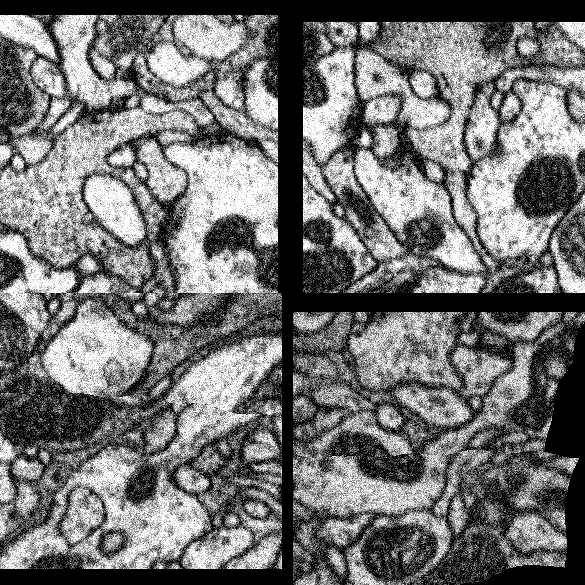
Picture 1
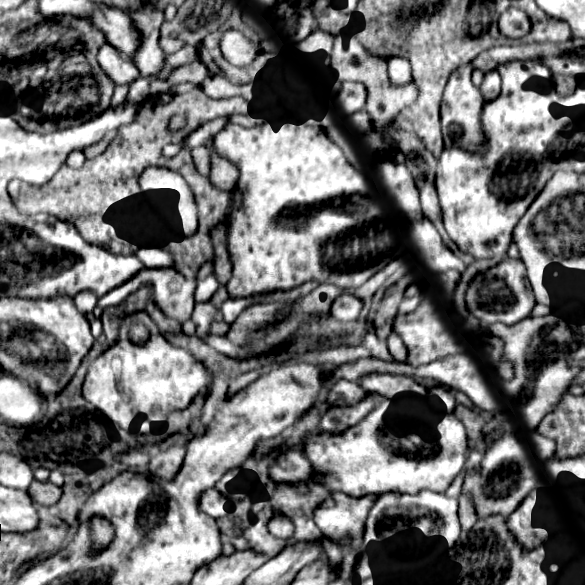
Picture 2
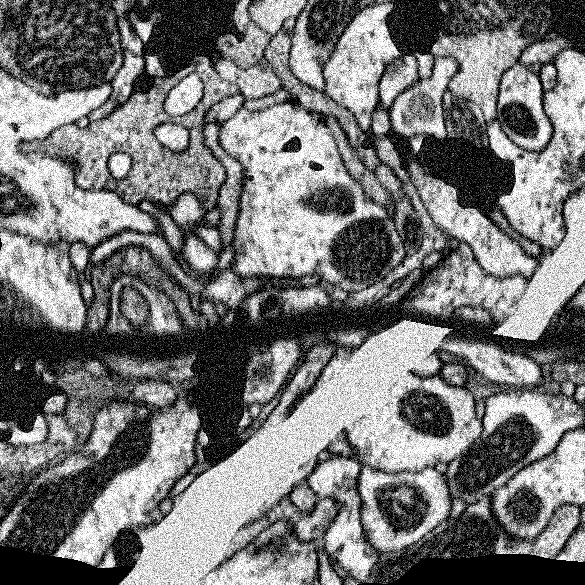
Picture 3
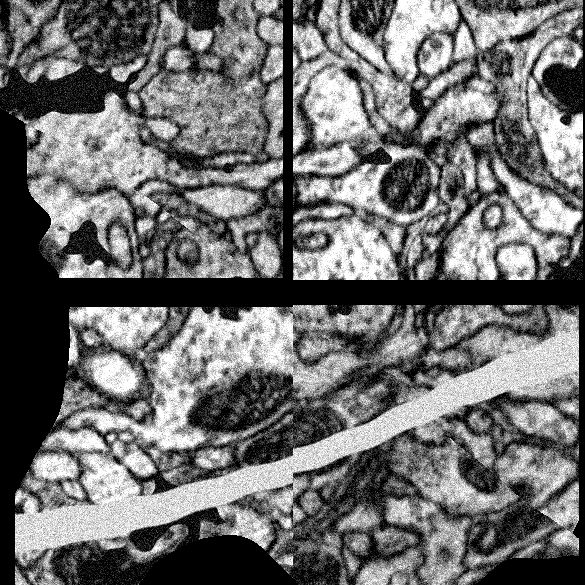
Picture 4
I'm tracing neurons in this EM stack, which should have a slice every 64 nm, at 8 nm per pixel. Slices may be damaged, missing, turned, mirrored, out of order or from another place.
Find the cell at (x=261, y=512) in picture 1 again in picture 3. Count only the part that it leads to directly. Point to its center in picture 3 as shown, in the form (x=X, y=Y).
(x=305, y=499)

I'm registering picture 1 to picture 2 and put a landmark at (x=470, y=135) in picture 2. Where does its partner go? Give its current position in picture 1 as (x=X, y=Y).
(x=496, y=151)

